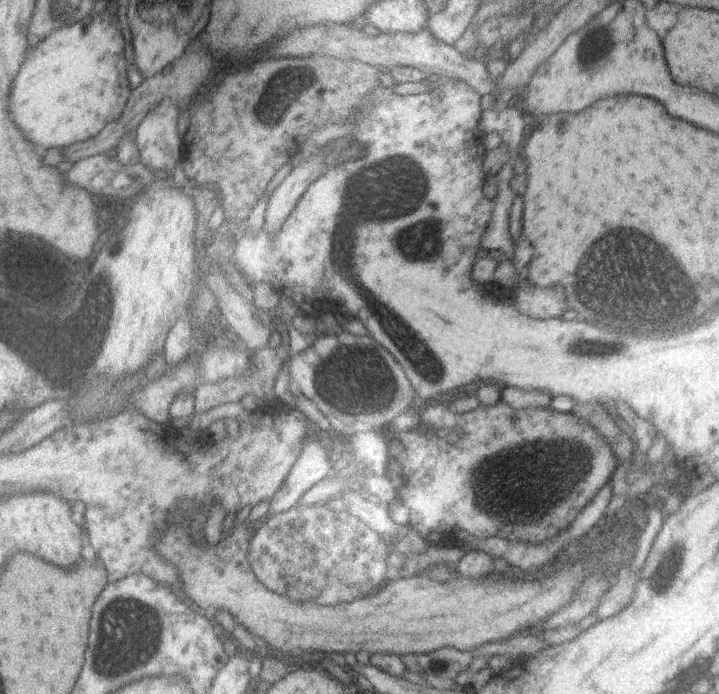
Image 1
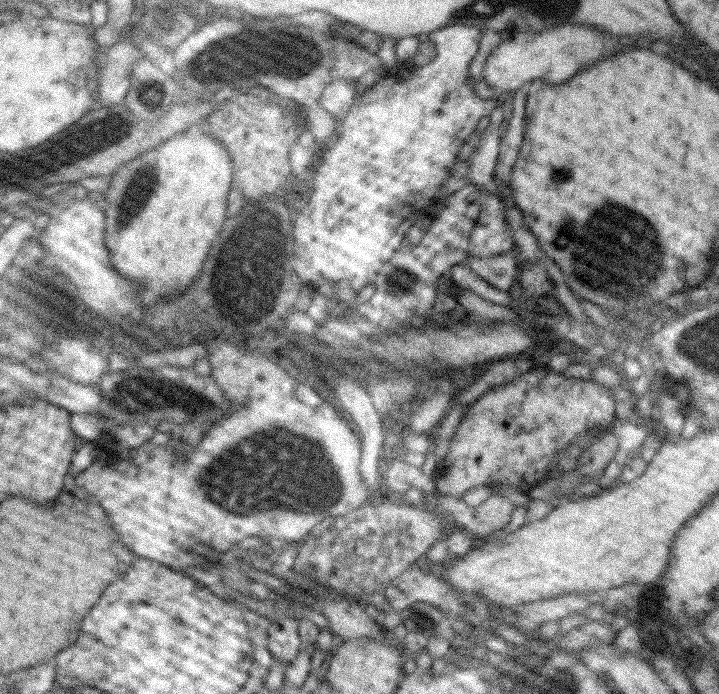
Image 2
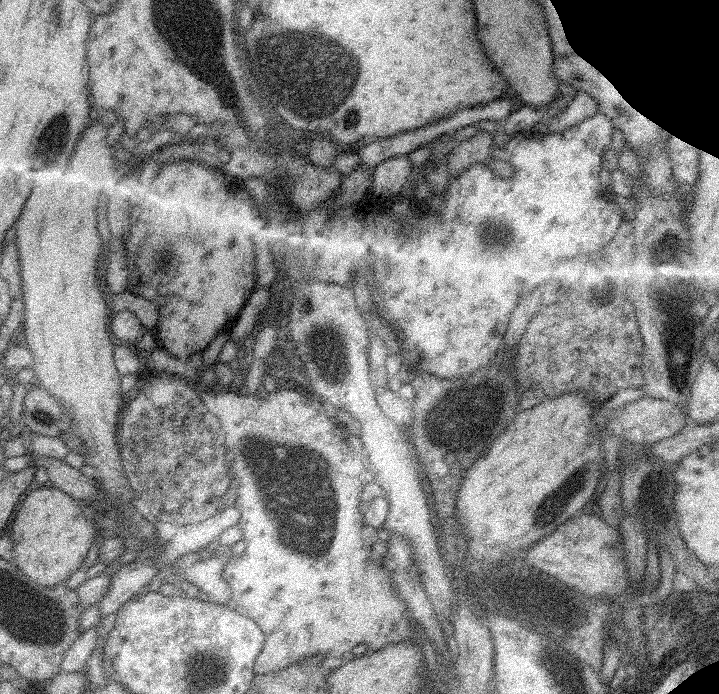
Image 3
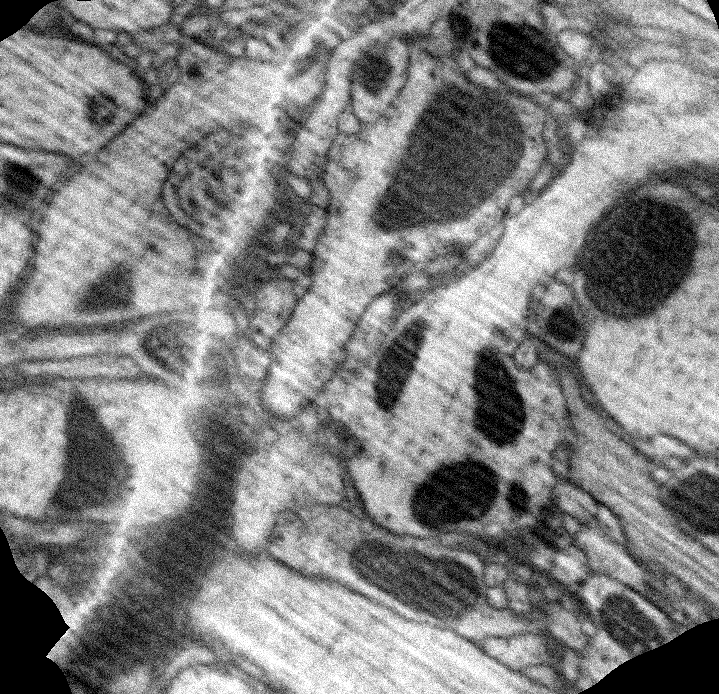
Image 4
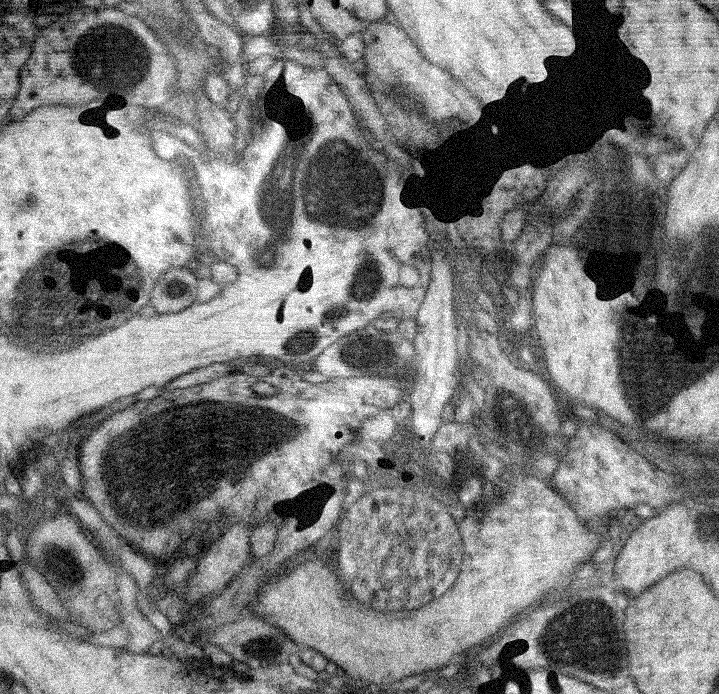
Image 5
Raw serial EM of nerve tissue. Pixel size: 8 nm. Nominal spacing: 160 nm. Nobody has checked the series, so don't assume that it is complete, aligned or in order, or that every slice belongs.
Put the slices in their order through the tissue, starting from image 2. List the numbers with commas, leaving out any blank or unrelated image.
2, 3, 1, 5, 4

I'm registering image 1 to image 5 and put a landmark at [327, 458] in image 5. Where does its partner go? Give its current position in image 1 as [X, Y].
[397, 504]

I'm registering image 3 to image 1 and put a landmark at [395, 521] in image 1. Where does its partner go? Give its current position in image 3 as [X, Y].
[189, 381]

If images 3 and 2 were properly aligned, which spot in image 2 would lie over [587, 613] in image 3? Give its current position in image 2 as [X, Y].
[8, 250]

